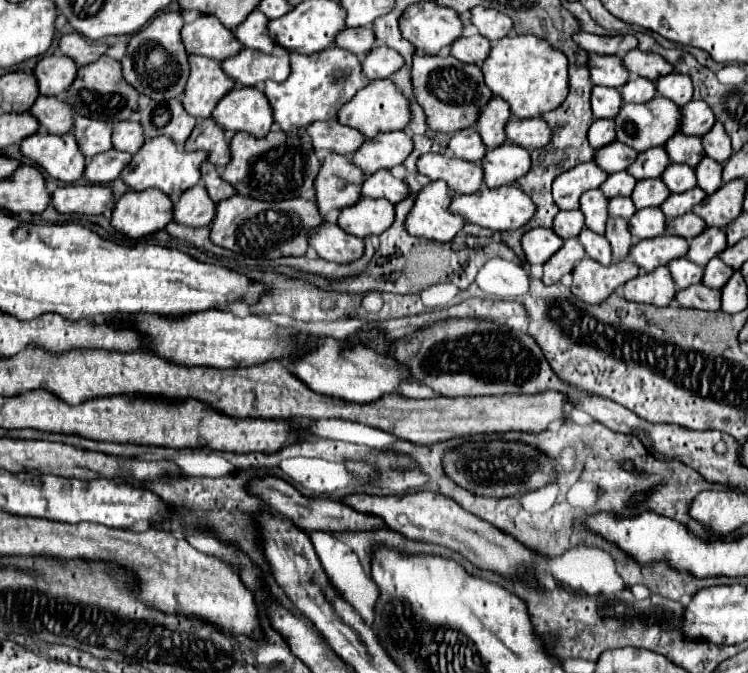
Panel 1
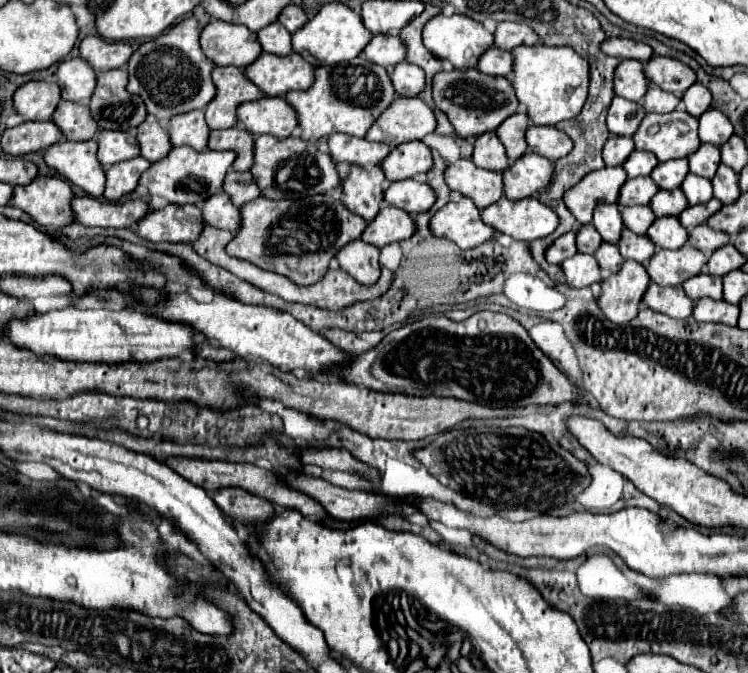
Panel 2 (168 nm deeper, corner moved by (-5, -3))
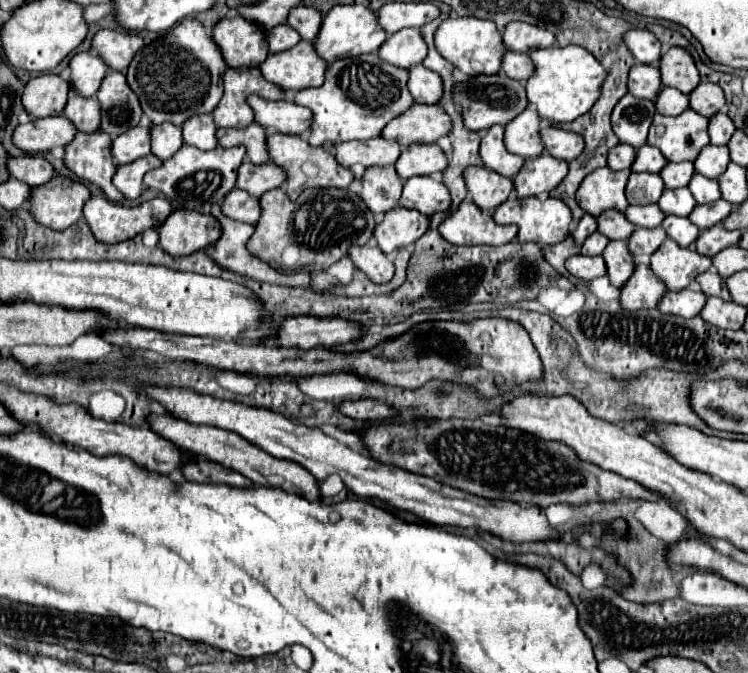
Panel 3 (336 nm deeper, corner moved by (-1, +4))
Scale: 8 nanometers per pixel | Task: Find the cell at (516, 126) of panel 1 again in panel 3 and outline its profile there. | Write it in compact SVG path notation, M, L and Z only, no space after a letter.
M552 125L540 129L540 139L544 143L544 151L548 151L552 157L558 159L574 159L584 149L584 139L578 133L562 131Z

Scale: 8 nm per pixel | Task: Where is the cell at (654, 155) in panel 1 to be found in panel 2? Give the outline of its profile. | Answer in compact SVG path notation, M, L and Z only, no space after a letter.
M668 160L662 162L656 172L652 172L652 180L662 188L662 190L674 190L682 186L682 180L688 174L688 160Z

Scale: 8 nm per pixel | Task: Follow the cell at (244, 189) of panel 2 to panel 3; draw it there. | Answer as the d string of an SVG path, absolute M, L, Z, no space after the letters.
M244 161L238 169L236 187L246 193L252 193L252 197L260 197L266 191L280 187L284 183L284 179L286 179L284 171L274 163L252 165L252 163Z

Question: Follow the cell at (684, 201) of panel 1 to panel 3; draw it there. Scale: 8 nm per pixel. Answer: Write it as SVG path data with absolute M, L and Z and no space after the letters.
M720 199L720 201L716 201L716 205L696 205L696 209L688 215L688 219L694 225L698 225L700 229L708 229L708 227L720 223L722 219L726 219L730 209L732 209L732 205L724 199Z

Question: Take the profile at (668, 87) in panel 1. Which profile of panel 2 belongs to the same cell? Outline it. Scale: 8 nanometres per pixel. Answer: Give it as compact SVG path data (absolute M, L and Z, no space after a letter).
M696 82L696 84L692 84L692 88L688 88L688 90L684 92L682 102L684 102L684 108L686 108L692 116L700 118L700 116L710 108L710 104L712 104L712 94L710 94L710 90L708 90L706 86L702 86L702 84Z

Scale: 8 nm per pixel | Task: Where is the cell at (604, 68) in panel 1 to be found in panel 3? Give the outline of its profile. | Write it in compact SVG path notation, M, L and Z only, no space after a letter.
M634 65L628 73L628 93L640 99L654 99L662 81L658 65Z

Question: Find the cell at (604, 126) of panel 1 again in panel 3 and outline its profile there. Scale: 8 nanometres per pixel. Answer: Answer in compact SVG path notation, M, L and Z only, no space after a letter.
M618 143L608 151L608 167L618 171L618 169L630 169L632 161L634 161L636 149L632 149L632 145L624 145Z

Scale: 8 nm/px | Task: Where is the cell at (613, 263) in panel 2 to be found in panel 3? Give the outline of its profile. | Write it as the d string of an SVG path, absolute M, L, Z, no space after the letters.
M610 241L602 253L612 285L622 287L634 271L634 259L628 253L626 241Z

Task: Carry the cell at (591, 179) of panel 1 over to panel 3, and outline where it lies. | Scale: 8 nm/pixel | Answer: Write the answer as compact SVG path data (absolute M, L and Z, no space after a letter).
M610 167L596 169L580 183L576 191L578 205L594 217L598 217L604 209L624 211L628 207L628 201L624 197L628 175L630 175L628 169L622 171L612 171Z

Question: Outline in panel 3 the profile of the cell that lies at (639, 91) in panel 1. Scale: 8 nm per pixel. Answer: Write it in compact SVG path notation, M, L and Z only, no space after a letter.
M660 87L660 93L656 95L654 105L656 105L656 111L662 115L678 115L680 111L688 109L688 95L672 87Z

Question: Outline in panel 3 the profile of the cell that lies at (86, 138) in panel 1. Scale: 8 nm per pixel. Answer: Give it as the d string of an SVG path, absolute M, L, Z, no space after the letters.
M132 127L128 133L122 133L112 139L112 157L118 165L132 163L138 157L150 153L150 135L148 129Z

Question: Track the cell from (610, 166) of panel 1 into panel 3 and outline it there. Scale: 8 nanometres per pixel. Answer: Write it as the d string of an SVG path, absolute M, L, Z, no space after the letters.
M642 145L636 153L636 161L632 163L632 171L648 171L648 173L660 173L660 169L666 165L664 155L660 149Z

